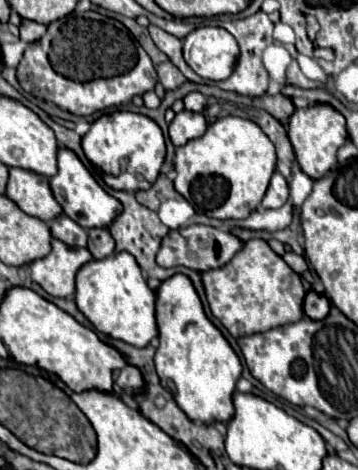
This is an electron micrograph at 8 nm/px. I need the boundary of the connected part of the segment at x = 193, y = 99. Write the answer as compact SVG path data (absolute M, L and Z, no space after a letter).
M193 91L193 93L185 95L185 99L183 99L183 103L185 103L185 109L189 109L189 111L195 111L195 113L201 113L201 111L203 111L203 107L205 107L205 101L207 101L207 97L205 97L205 95L201 95L201 93L197 93L197 91Z

